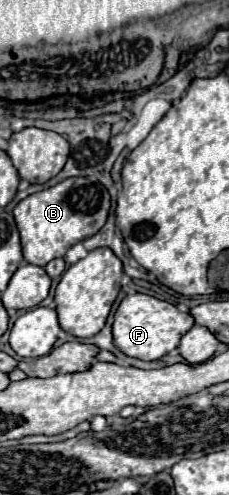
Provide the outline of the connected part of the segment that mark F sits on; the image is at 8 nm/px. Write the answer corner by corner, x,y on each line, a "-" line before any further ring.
134,293
126,295
116,313
114,313
114,323
112,323
112,335
114,335
114,345
128,357
144,359
144,361
154,361
160,359
162,355
170,353
172,349
178,347
182,335
194,325
194,317
190,313
178,311
172,303
160,301
152,295
144,293

